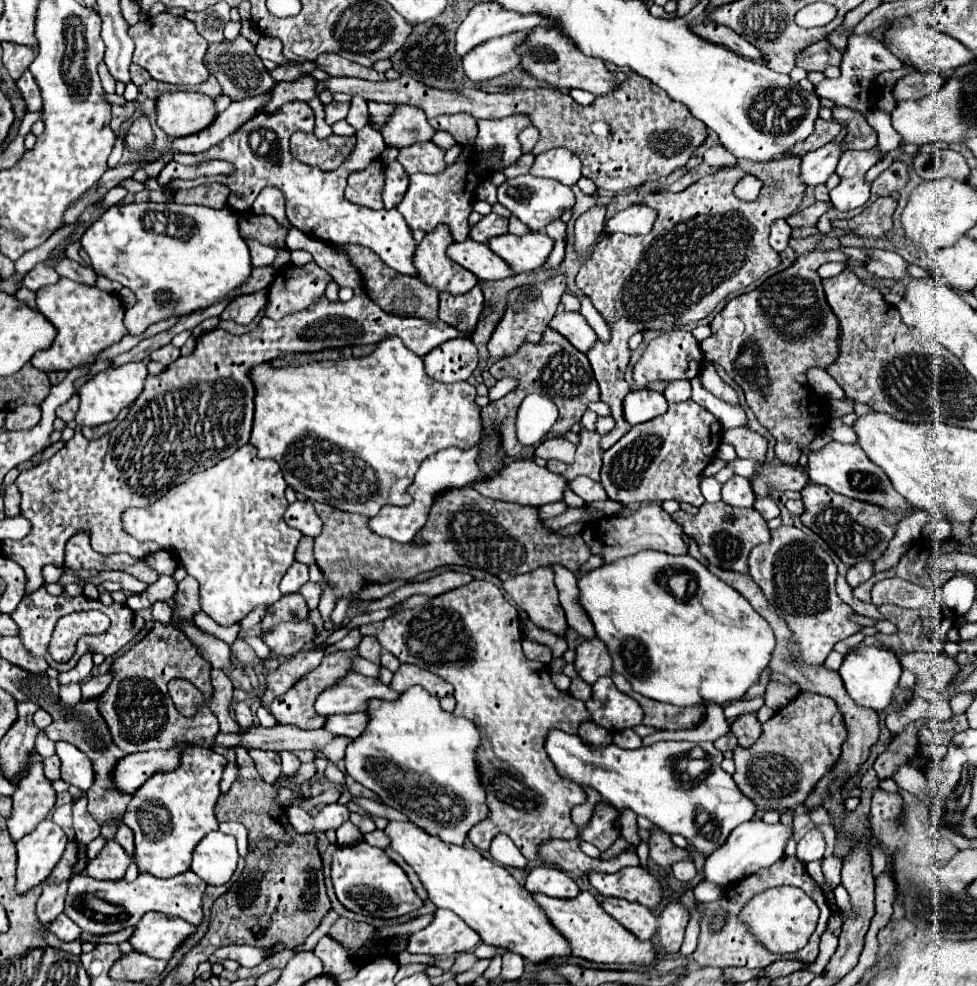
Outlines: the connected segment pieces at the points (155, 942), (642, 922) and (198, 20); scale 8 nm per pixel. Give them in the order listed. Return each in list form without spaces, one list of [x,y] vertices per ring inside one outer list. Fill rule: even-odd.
[[[146,912],[136,924],[128,942],[140,954],[168,960],[172,952],[182,944],[182,940],[190,936],[194,930],[196,928],[182,918],[174,918],[158,912]]]
[[[606,898],[606,900],[602,900],[600,904],[602,904],[602,908],[604,908],[610,916],[614,916],[614,918],[616,918],[626,930],[630,930],[636,938],[648,940],[648,938],[652,938],[652,936],[658,936],[658,944],[660,944],[660,948],[662,948],[664,952],[668,952],[668,954],[678,954],[678,952],[680,952],[682,938],[684,938],[684,928],[686,928],[686,924],[688,924],[688,920],[690,920],[690,912],[688,912],[688,908],[686,908],[682,902],[678,902],[678,900],[668,902],[658,916],[656,916],[650,908],[646,908],[646,906],[638,904],[638,902],[622,900],[622,898]]]
[[[218,2],[216,6],[210,6],[200,12],[186,12],[186,18],[196,24],[198,32],[208,42],[222,42],[224,26],[230,20],[230,6],[226,2]]]

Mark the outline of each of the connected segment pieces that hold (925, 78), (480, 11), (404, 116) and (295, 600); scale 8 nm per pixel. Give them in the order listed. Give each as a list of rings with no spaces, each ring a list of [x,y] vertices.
[[[912,72],[908,76],[902,76],[894,88],[894,100],[902,102],[908,98],[922,98],[924,94],[934,94],[942,88],[942,82],[946,80],[946,76],[942,74],[922,74],[922,72]]]
[[[496,2],[476,4],[456,30],[456,54],[464,58],[472,48],[490,38],[530,30],[542,24],[542,20],[544,18],[538,18],[536,14],[522,16],[510,10],[502,10],[502,6],[498,6]]]
[[[396,104],[394,112],[380,128],[386,146],[404,148],[416,142],[432,140],[436,130],[430,126],[422,108],[412,104]]]
[[[286,594],[278,602],[266,608],[266,614],[260,622],[262,632],[268,632],[276,624],[290,622],[290,620],[304,620],[308,616],[308,606],[300,594]]]

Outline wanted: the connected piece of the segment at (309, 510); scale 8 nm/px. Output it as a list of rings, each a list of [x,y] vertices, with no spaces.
[[[294,502],[288,506],[284,520],[288,526],[300,530],[304,536],[318,536],[322,530],[322,520],[318,518],[312,502]]]

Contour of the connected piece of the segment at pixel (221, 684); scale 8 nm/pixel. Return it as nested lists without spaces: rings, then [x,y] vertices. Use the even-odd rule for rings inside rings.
[[[212,670],[212,684],[214,684],[214,696],[212,700],[204,700],[204,706],[208,706],[212,714],[218,718],[220,732],[230,732],[230,734],[240,732],[236,720],[230,718],[230,702],[234,694],[230,678],[222,670]]]

